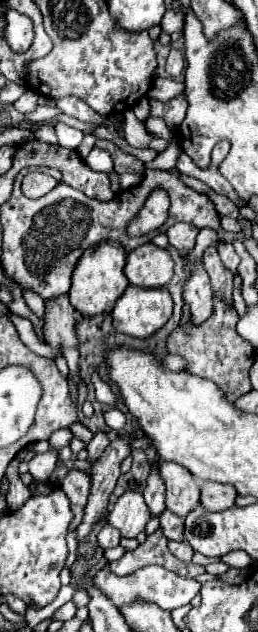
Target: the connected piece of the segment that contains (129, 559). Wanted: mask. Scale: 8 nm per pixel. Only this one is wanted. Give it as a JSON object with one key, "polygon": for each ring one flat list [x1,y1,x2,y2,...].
{"polygon":[[158,528,154,534,150,534,146,538,144,544,140,544,136,550,132,552,126,552,120,560,114,560,108,564,108,568,122,576,122,574,130,574,142,566,148,566,148,564,158,564,170,572,176,572,178,576,182,578,194,579,205,572,204,566,192,564,192,562,183,562,174,558,168,550,168,538,162,534,162,530]]}

